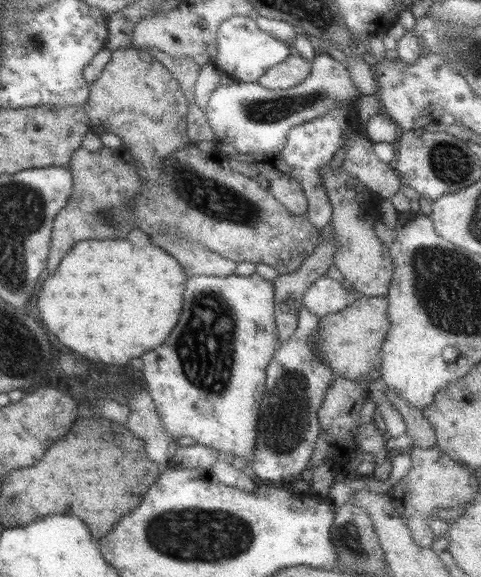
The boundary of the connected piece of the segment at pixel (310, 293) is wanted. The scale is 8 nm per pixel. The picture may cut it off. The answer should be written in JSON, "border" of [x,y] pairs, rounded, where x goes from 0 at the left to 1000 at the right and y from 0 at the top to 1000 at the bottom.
{"border":[[[674,475],[634,503],[626,527],[636,541],[644,541],[665,553],[713,537],[734,518],[736,513],[730,513],[726,503],[715,499],[709,489]]]}

